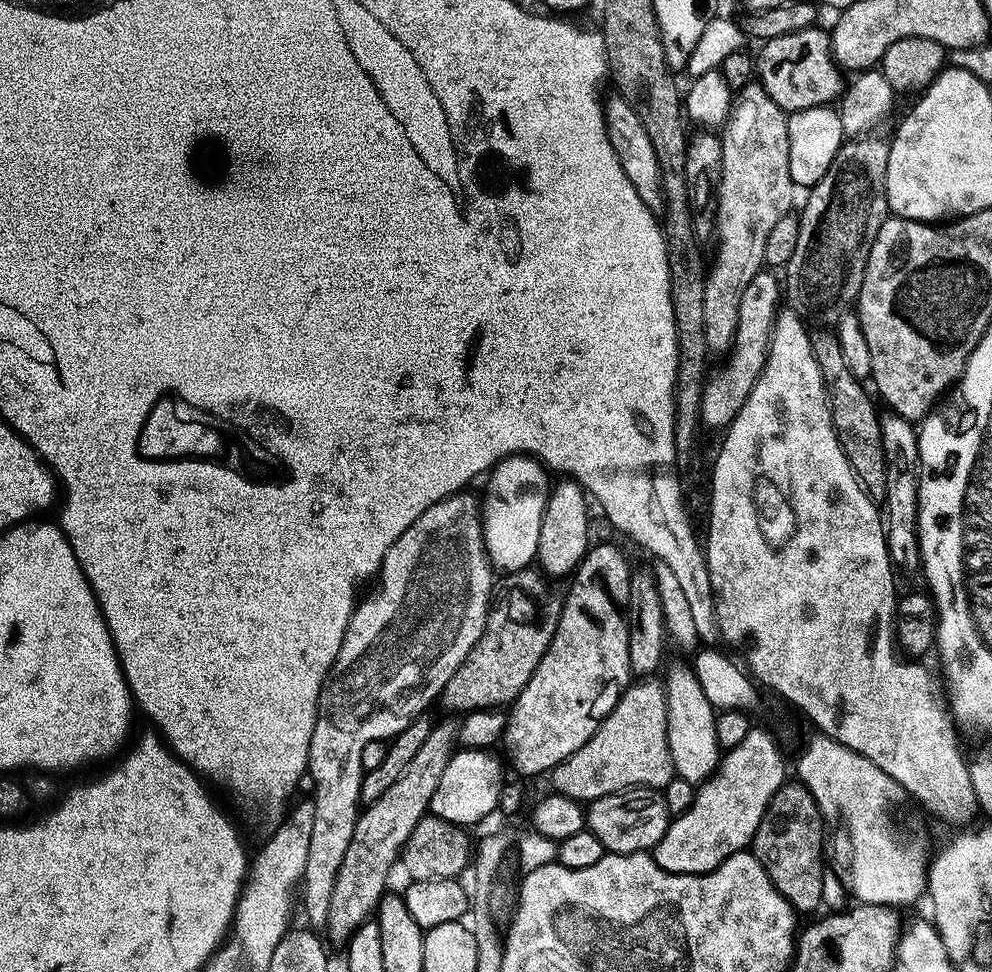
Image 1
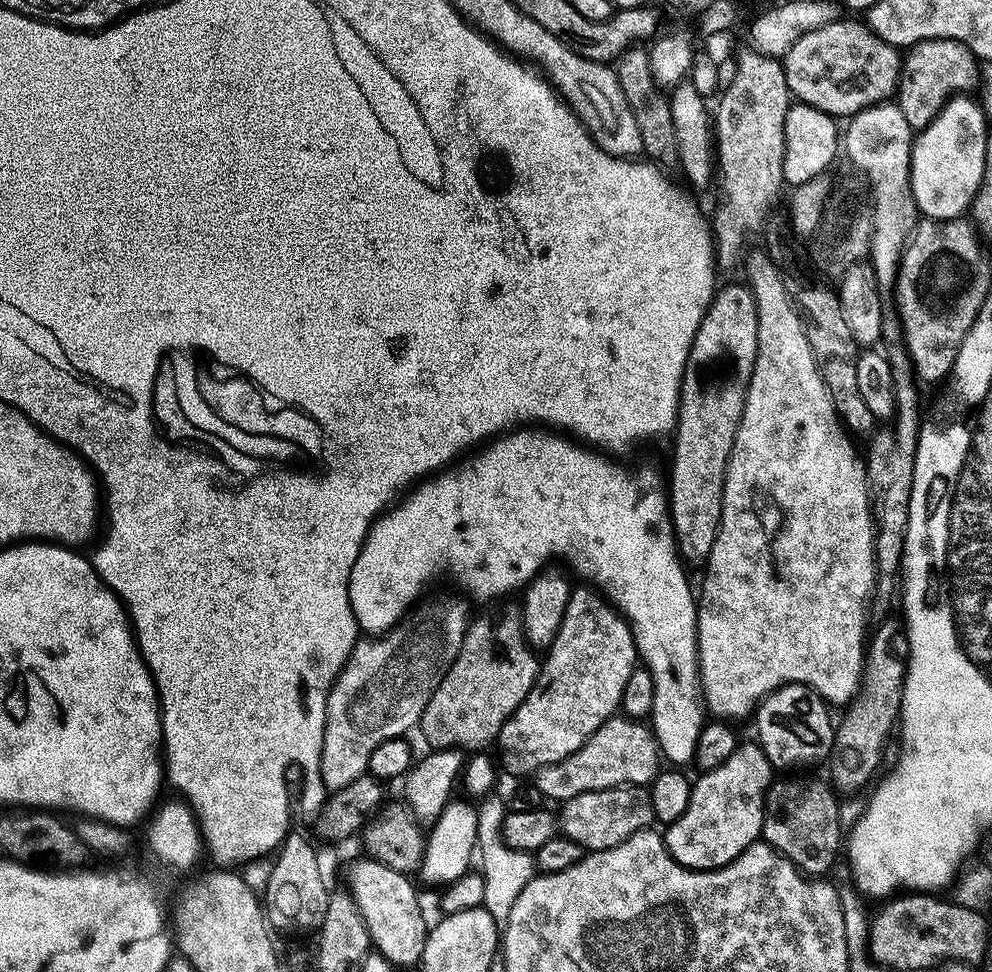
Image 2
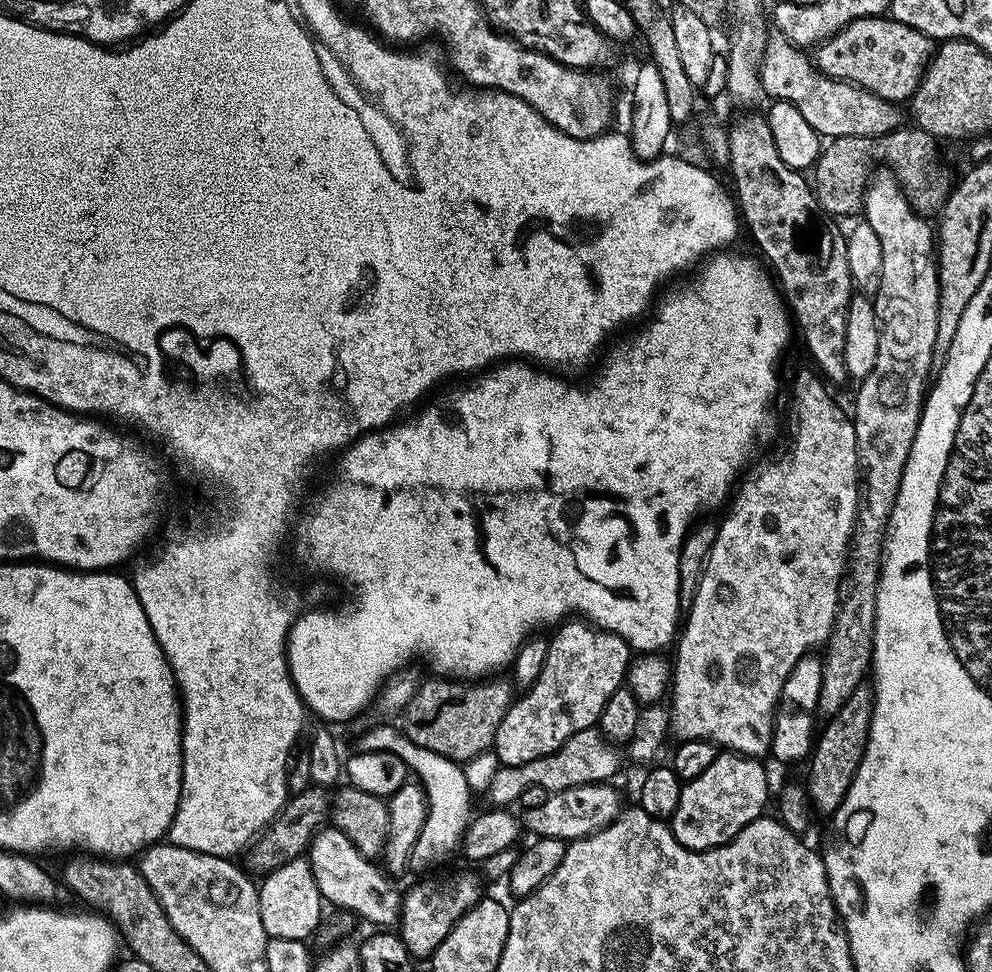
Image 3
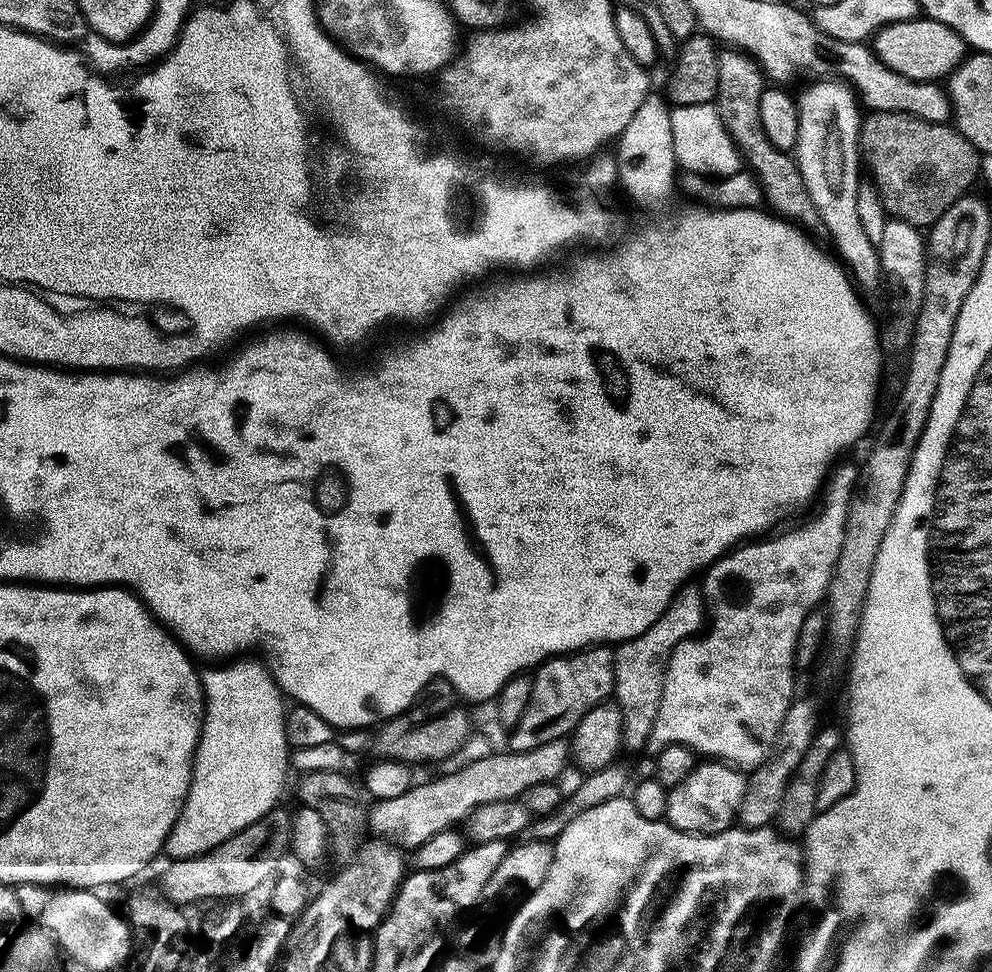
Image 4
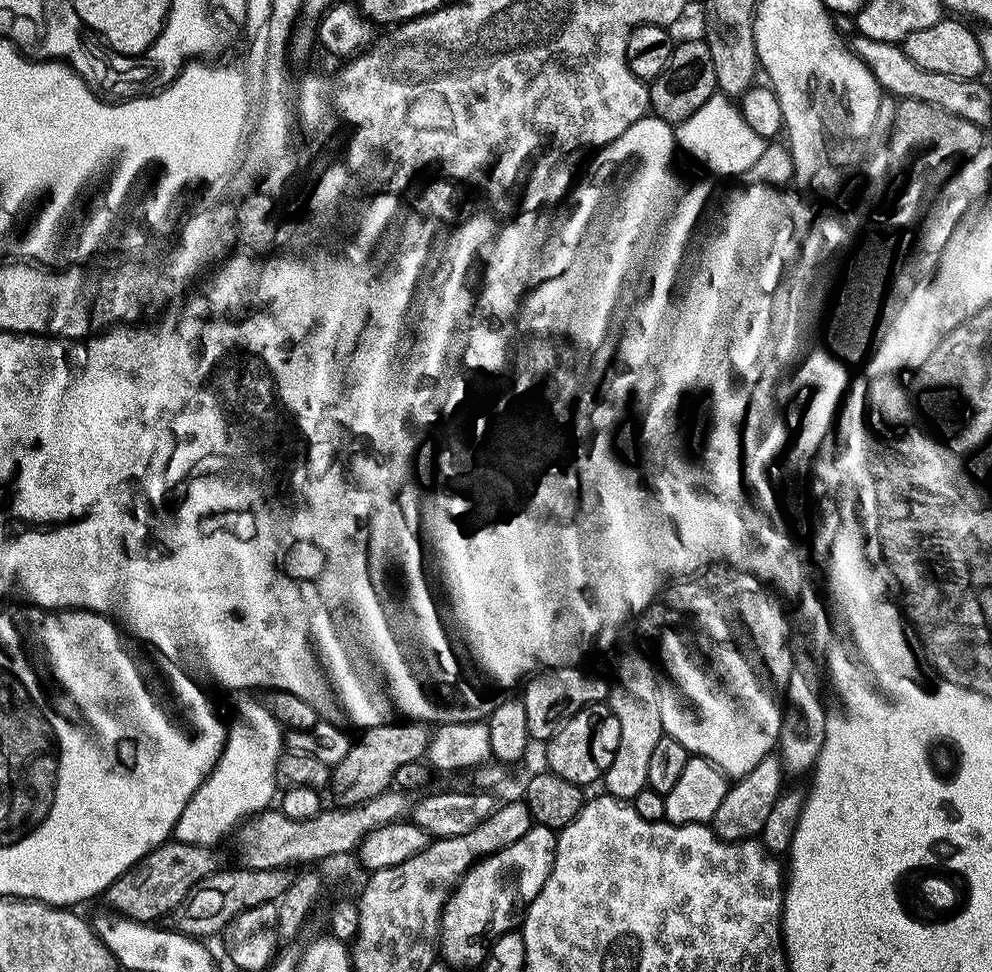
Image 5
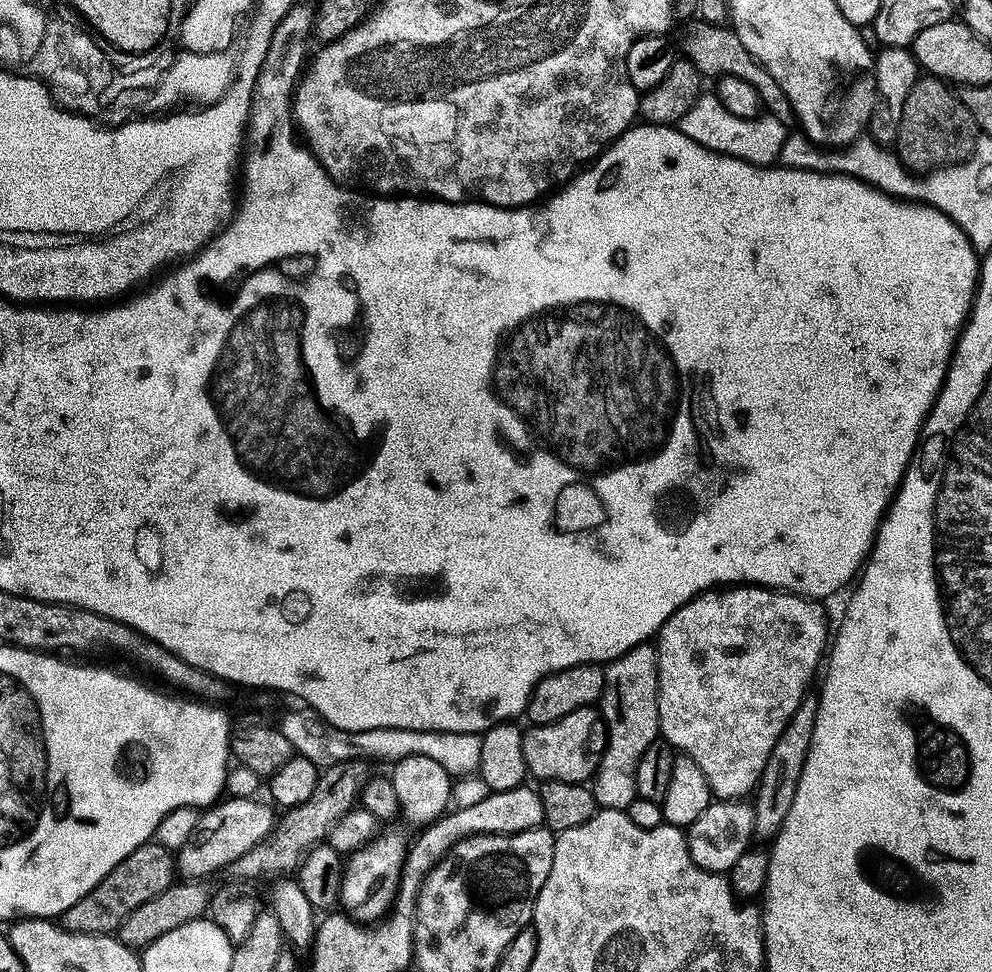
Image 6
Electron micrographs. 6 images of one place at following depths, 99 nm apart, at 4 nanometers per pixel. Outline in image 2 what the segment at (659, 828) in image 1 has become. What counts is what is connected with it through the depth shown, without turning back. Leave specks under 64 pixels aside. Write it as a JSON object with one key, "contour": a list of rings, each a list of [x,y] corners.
{"contour":[[[647,787],[615,788],[582,794],[565,801],[561,808],[561,833],[578,842],[589,853],[614,849],[657,823],[652,793]]]}

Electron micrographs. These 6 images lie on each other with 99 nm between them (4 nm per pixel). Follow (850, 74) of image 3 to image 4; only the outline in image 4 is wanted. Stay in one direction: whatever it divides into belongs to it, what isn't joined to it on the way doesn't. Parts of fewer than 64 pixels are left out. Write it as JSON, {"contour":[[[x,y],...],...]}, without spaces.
{"contour":[[[917,18],[876,33],[874,51],[881,63],[902,74],[902,78],[910,78],[919,84],[931,84],[947,81],[952,73],[958,71],[969,55],[970,47],[958,33],[950,30],[950,26],[937,20]]]}

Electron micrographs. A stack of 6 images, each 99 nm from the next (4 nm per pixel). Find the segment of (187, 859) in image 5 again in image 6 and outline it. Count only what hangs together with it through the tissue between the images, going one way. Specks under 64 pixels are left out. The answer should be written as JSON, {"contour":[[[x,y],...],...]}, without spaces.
{"contour":[[[149,842],[134,850],[130,858],[122,861],[108,877],[82,902],[70,906],[64,915],[59,917],[60,927],[70,934],[87,936],[111,936],[119,933],[120,928],[140,906],[153,902],[160,894],[166,894],[178,880],[178,860],[173,849],[155,842]]]}

